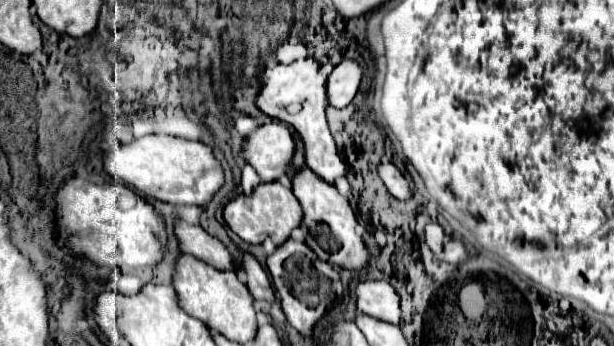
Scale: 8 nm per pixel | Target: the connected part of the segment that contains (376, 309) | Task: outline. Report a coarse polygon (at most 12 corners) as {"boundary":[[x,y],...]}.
{"boundary":[[361,281],[357,311],[399,325],[399,295],[387,281]]}

